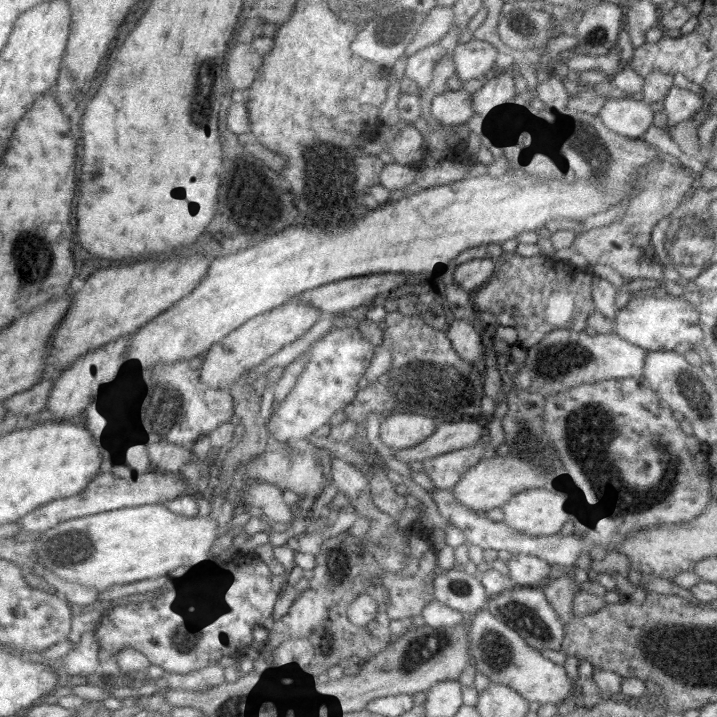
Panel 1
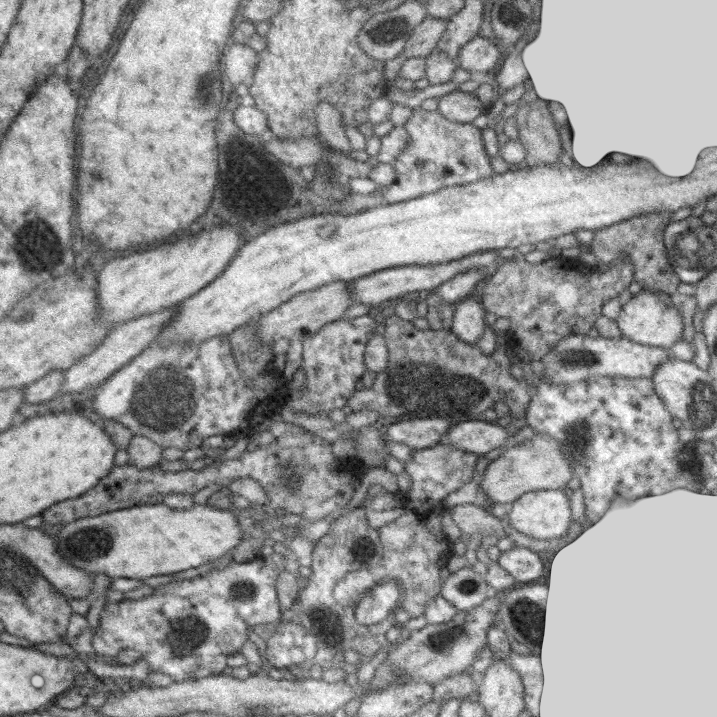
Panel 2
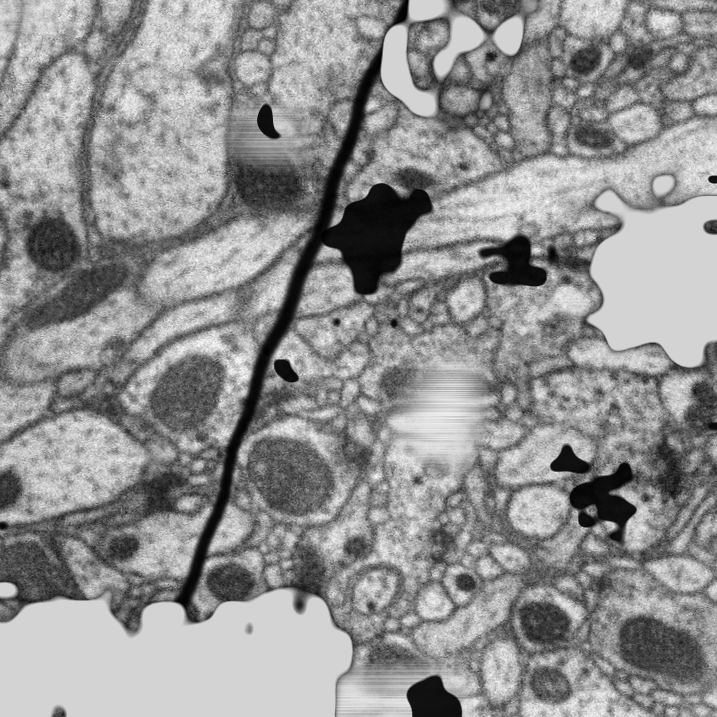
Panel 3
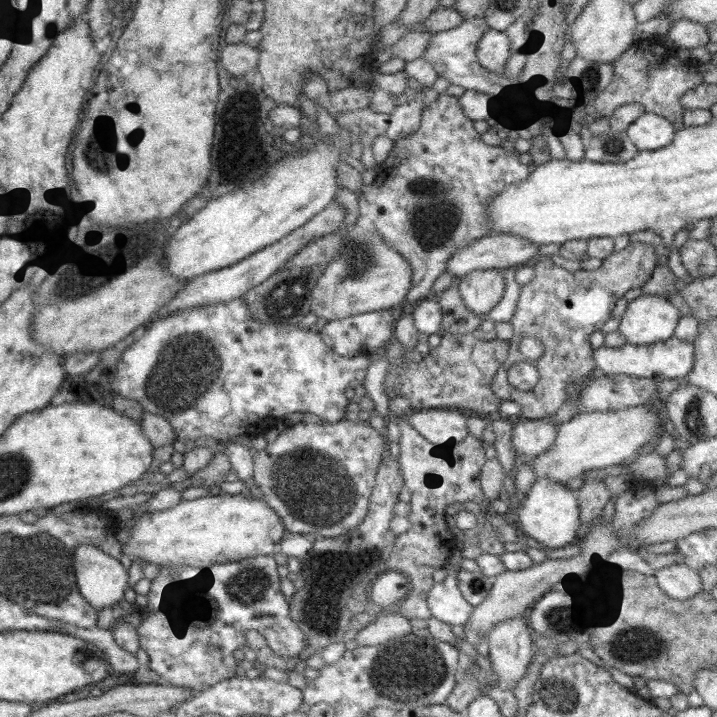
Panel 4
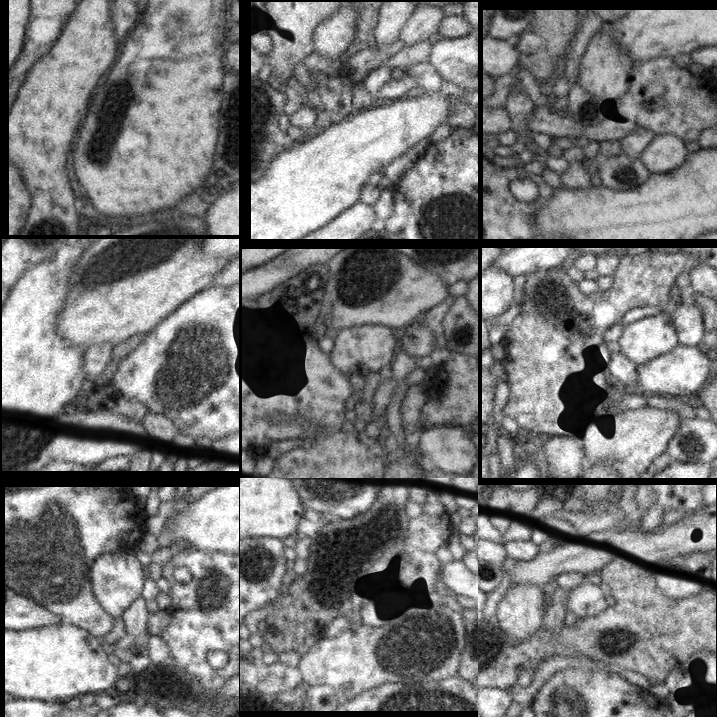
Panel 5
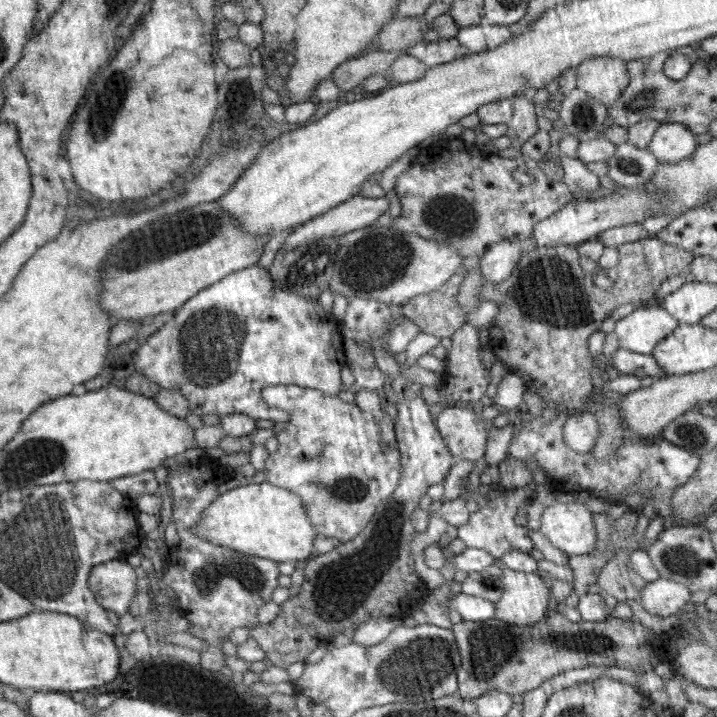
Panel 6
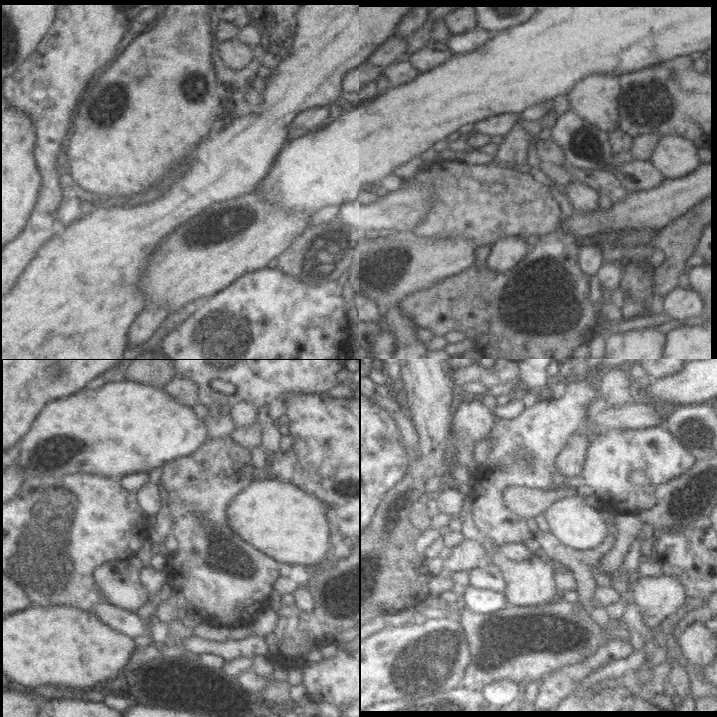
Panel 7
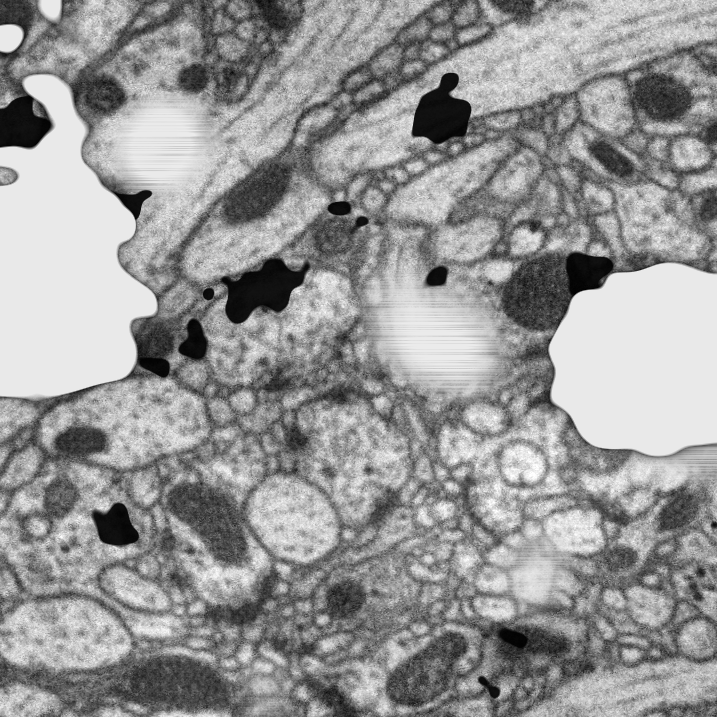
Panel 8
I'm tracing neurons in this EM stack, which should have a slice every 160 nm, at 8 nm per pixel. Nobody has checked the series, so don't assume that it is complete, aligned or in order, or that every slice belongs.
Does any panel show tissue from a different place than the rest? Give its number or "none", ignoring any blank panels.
none

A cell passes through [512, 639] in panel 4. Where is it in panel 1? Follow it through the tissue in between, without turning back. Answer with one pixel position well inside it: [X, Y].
[503, 710]

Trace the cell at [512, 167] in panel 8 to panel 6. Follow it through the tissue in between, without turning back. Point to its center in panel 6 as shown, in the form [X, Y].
[523, 122]

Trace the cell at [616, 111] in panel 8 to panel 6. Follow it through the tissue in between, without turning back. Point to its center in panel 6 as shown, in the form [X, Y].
[604, 78]

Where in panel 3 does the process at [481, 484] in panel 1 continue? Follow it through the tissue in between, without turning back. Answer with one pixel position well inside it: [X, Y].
[552, 453]

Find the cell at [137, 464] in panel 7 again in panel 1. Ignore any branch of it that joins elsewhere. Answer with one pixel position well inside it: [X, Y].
[5, 479]

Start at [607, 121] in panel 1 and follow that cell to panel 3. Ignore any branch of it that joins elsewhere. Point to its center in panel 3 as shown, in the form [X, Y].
[637, 123]

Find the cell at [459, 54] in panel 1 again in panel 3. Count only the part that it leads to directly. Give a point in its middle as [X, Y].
[487, 57]

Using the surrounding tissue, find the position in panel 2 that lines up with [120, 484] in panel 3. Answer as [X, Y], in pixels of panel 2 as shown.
[107, 478]

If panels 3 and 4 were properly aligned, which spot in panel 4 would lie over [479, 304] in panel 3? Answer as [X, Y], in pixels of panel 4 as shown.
[489, 309]

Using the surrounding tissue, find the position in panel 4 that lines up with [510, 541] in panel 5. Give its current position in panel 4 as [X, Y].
[507, 551]

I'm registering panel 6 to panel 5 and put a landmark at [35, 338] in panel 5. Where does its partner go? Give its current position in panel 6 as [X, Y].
[39, 326]

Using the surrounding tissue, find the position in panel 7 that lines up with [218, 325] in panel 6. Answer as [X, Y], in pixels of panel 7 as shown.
[220, 329]

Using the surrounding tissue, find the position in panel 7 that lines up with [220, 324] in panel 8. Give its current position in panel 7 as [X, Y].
[222, 328]

